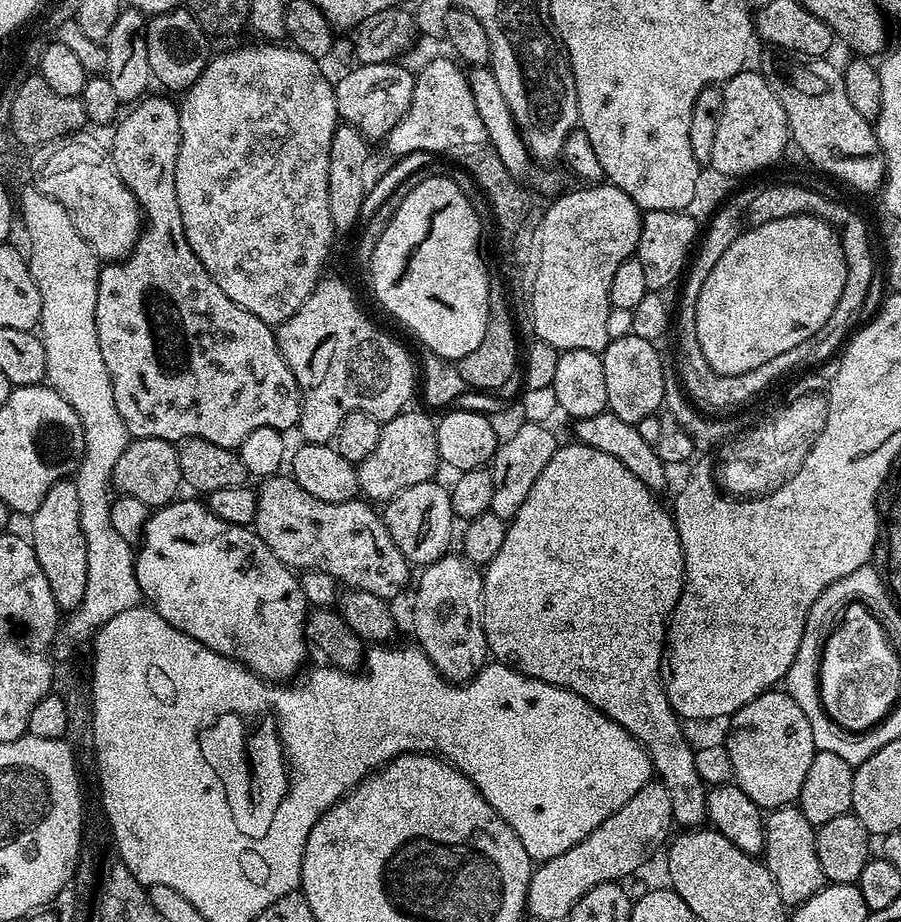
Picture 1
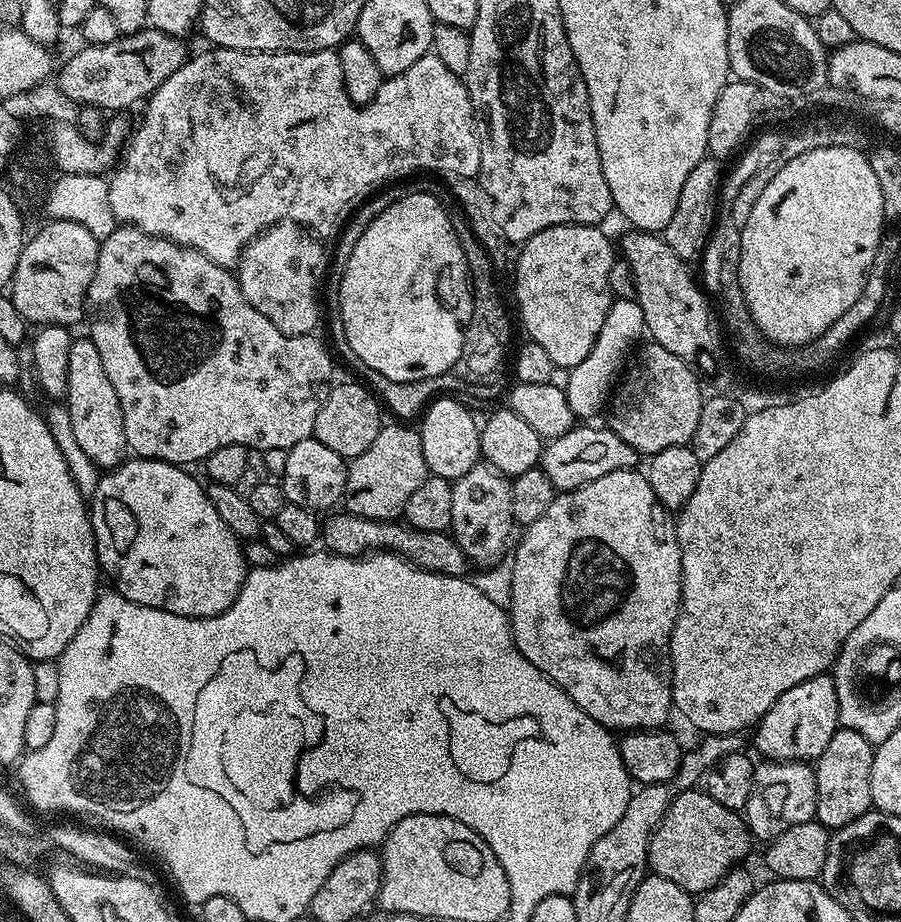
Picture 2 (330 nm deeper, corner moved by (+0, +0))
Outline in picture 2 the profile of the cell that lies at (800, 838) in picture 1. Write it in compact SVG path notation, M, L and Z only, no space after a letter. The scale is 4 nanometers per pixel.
M764 760L756 764L755 787L744 809L744 817L749 831L757 841L770 842L790 826L813 819L816 806L816 771L809 763Z

